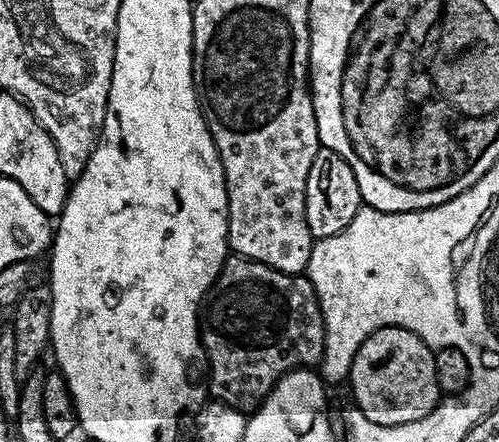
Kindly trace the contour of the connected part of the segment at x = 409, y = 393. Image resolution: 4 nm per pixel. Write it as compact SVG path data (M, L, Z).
M386 326L373 332L361 344L361 348L357 348L357 356L353 356L349 383L351 382L351 390L355 393L354 405L369 420L373 420L373 424L396 426L421 420L429 416L429 412L441 400L435 371L435 355L432 347L427 347L423 342L426 341L420 335L409 332L406 326Z

